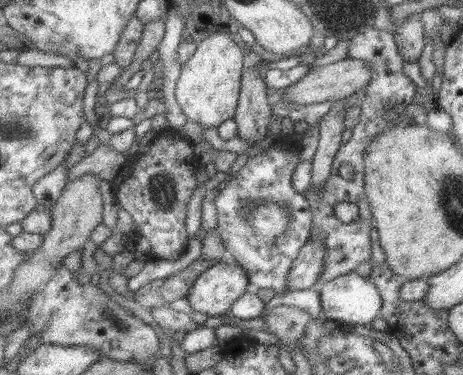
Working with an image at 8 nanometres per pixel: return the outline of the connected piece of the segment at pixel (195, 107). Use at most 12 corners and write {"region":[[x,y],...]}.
{"region":[[232,33],[199,42],[178,100],[189,120],[234,119],[246,75]]}

